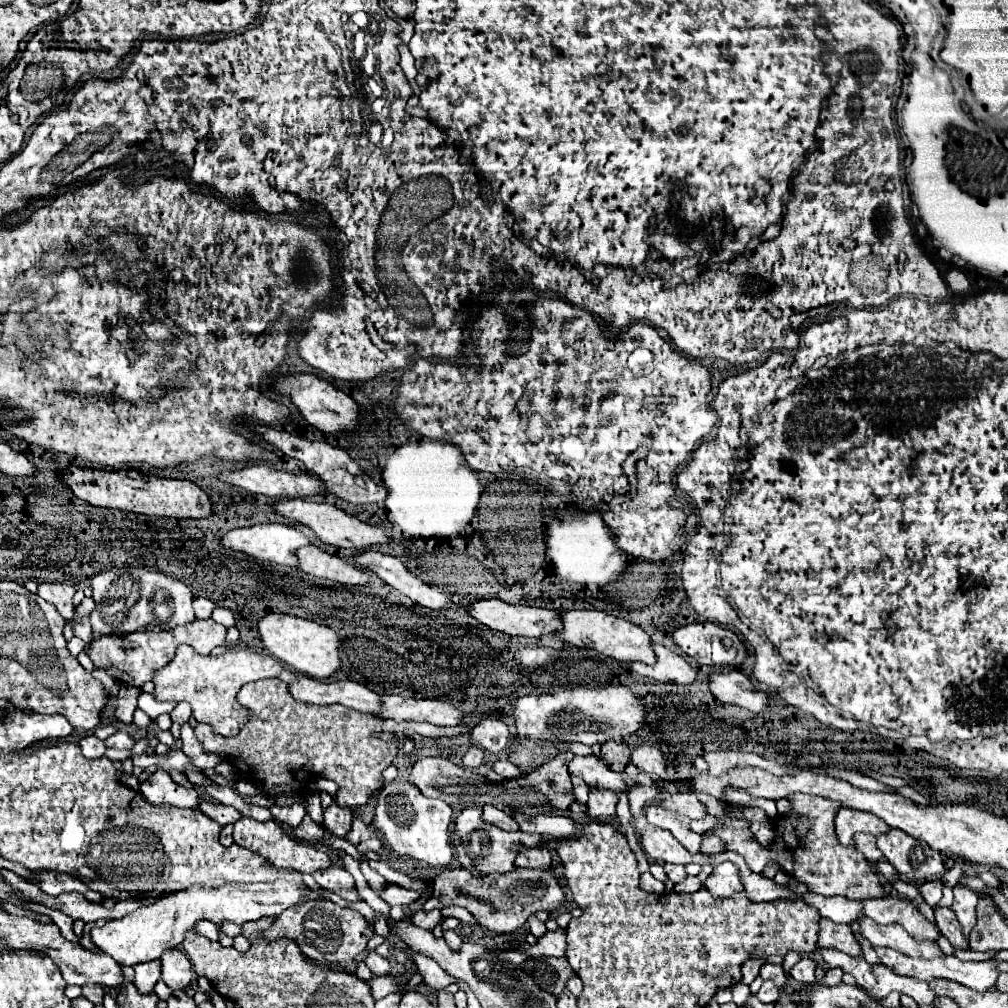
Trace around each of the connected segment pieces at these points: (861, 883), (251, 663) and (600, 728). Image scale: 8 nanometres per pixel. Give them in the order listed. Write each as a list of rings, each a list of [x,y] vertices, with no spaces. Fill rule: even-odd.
[[[791,794],[787,796],[787,800],[791,802],[793,812],[787,816],[777,816],[771,826],[775,830],[775,838],[769,846],[761,846],[755,838],[755,834],[751,832],[751,822],[745,818],[733,818],[731,814],[721,814],[717,816],[717,824],[713,828],[707,830],[707,834],[715,834],[719,836],[725,844],[727,850],[733,850],[737,854],[741,854],[747,862],[747,866],[761,874],[765,866],[769,864],[777,864],[779,870],[791,874],[793,878],[797,878],[799,882],[803,882],[807,886],[809,892],[813,894],[823,894],[823,896],[845,896],[849,900],[865,900],[865,898],[883,898],[885,890],[881,886],[881,878],[879,874],[873,870],[873,866],[853,848],[853,846],[843,846],[837,836],[835,836],[835,826],[833,820],[841,808],[841,804],[835,804],[835,800],[829,798],[821,798],[821,796],[807,796],[807,794]]]
[[[183,644],[177,648],[175,658],[167,666],[159,668],[159,672],[155,672],[153,696],[159,702],[189,702],[197,722],[209,724],[219,736],[235,736],[249,720],[249,710],[241,708],[235,698],[239,688],[253,680],[275,678],[281,670],[283,668],[275,658],[257,654],[249,648],[233,648],[221,656],[201,656]]]
[[[627,686],[603,688],[569,688],[559,692],[521,696],[515,706],[515,724],[519,740],[543,742],[581,742],[605,744],[607,740],[621,742],[643,728],[647,706]]]

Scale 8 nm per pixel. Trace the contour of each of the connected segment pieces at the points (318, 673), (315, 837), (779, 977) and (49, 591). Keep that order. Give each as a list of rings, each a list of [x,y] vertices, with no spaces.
[[[267,614],[265,618],[259,620],[259,634],[261,634],[265,648],[277,660],[289,664],[297,672],[307,674],[311,678],[325,680],[325,678],[333,676],[341,666],[337,632],[327,626],[317,624],[313,620],[303,620],[303,618],[295,618],[295,616],[287,616],[287,614]]]
[[[305,816],[305,820],[301,822],[301,826],[293,830],[293,836],[297,836],[303,842],[315,844],[315,842],[321,842],[321,838],[329,838],[331,832],[327,832],[325,827],[320,824],[315,824],[309,816]]]
[[[763,964],[759,974],[761,974],[761,978],[763,978],[763,980],[773,980],[773,982],[777,984],[779,992],[783,992],[783,990],[785,990],[785,986],[787,986],[787,974],[785,974],[783,966],[775,966],[775,964]]]
[[[39,584],[37,594],[43,600],[51,602],[65,620],[71,620],[73,618],[75,606],[73,606],[71,600],[73,600],[75,588],[71,584]]]

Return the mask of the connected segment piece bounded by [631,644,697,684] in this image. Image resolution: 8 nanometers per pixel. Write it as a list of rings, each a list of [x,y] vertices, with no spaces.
[[[653,644],[657,662],[653,666],[647,666],[643,662],[631,662],[631,670],[635,670],[641,676],[653,678],[657,682],[671,682],[671,684],[693,684],[697,680],[697,670],[689,666],[689,662],[665,646]]]

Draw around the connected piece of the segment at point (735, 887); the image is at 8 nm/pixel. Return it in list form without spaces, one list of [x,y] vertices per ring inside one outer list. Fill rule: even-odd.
[[[723,862],[723,864],[715,866],[713,874],[703,882],[703,886],[715,898],[727,898],[727,896],[733,896],[737,892],[743,892],[741,878],[737,874],[735,864],[731,864],[731,862]]]

